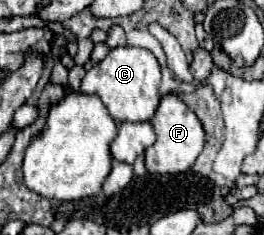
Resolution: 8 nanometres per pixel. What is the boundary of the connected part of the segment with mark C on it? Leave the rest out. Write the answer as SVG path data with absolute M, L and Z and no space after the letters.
M115 47L101 63L95 63L85 73L77 93L97 95L115 121L139 123L149 121L153 117L161 99L159 83L161 83L161 67L153 53L135 47Z

